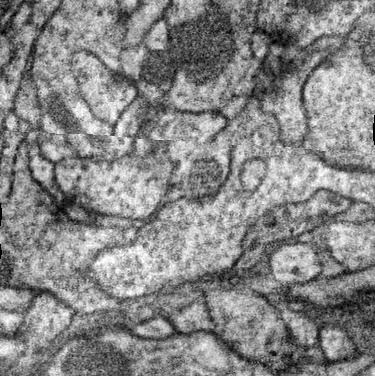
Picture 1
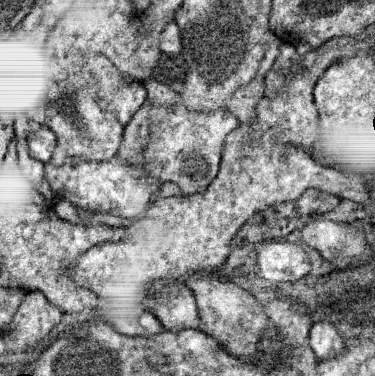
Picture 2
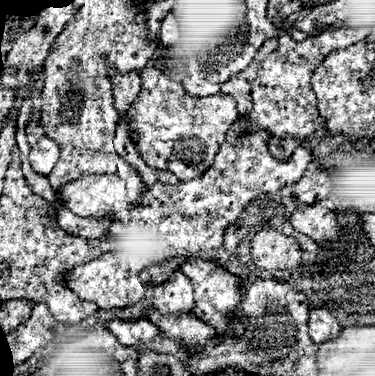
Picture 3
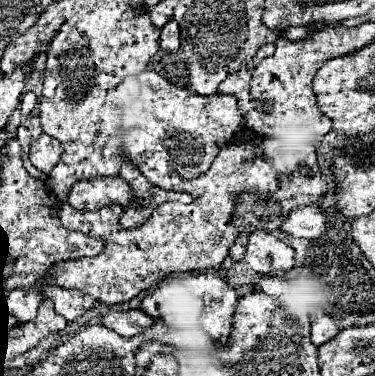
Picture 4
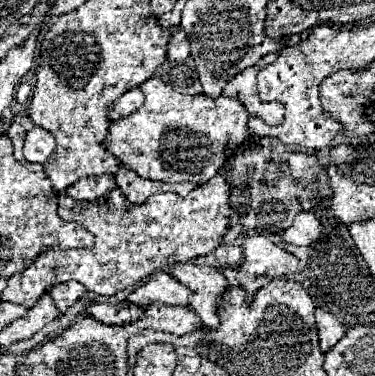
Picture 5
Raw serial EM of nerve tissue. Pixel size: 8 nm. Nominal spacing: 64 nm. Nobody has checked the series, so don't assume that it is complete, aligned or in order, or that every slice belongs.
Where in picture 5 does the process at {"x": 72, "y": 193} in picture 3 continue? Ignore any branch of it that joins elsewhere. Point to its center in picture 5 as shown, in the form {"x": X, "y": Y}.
{"x": 88, "y": 189}

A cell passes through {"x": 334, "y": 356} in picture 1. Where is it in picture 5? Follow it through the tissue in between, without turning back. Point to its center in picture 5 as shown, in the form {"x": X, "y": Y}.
{"x": 330, "y": 330}

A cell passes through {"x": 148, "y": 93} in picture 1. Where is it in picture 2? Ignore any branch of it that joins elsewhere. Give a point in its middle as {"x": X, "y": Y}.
{"x": 187, "y": 145}

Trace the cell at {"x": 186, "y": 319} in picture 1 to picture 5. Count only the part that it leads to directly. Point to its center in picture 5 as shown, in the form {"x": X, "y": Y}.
{"x": 162, "y": 289}

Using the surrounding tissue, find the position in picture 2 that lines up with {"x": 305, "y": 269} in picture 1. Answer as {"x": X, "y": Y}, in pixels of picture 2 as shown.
{"x": 294, "y": 268}

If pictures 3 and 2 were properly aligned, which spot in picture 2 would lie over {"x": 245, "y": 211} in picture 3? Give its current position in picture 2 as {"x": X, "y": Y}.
{"x": 248, "y": 222}

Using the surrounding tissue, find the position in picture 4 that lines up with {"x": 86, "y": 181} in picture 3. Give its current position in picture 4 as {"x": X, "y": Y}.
{"x": 88, "y": 178}

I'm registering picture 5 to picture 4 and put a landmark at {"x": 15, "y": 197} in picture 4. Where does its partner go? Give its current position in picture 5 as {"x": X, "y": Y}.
{"x": 10, "y": 189}

